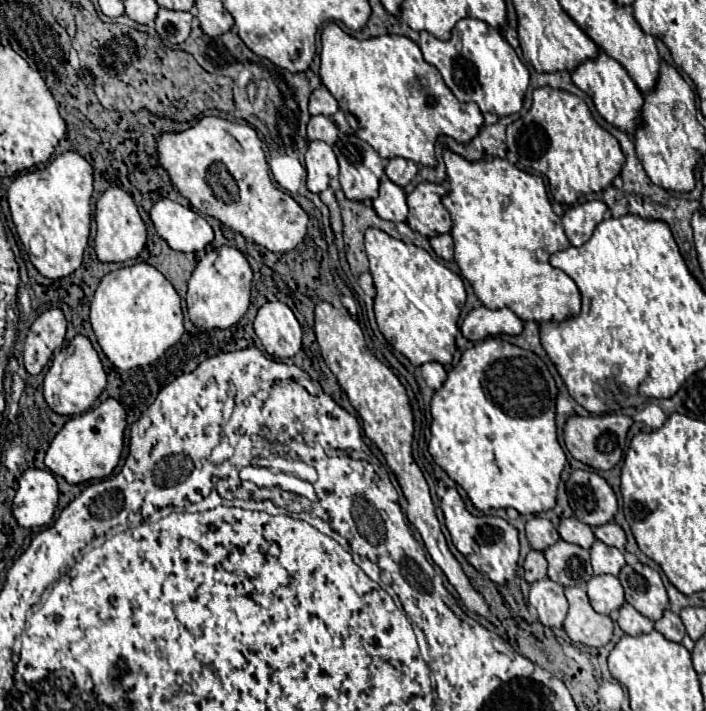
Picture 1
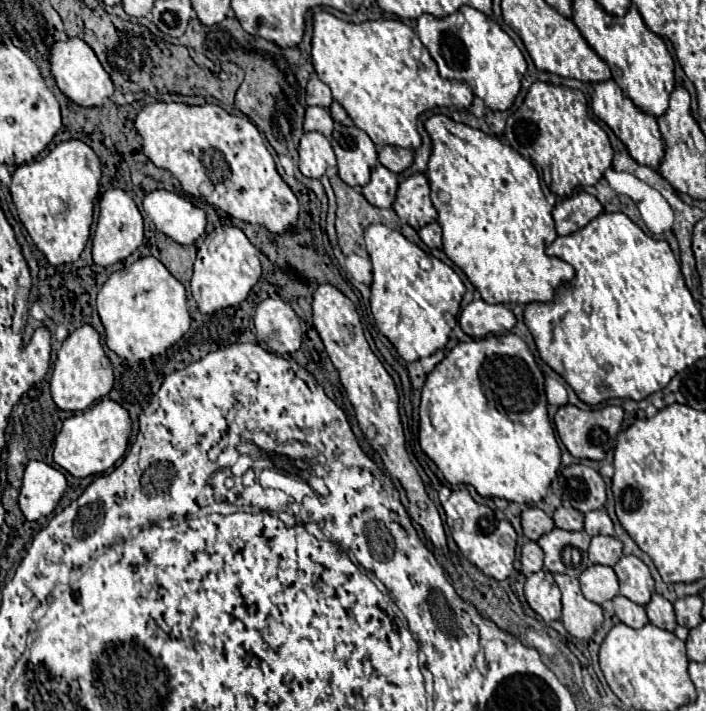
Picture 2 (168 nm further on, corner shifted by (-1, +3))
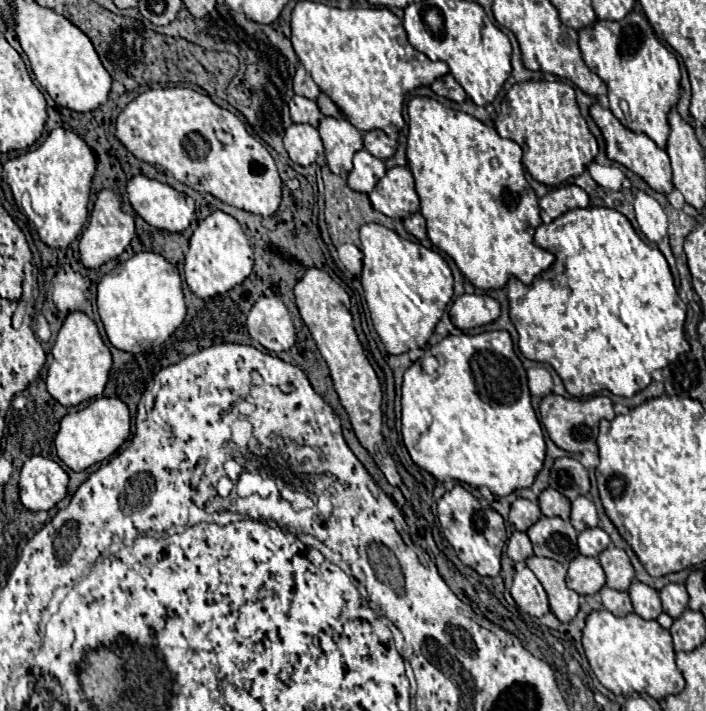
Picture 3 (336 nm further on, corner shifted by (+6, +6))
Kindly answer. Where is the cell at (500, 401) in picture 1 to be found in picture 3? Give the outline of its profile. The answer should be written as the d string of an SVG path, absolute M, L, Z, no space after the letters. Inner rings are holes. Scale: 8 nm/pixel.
M492 330L446 336L436 346L428 348L426 354L436 356L440 362L434 376L422 372L420 360L412 362L402 376L402 440L414 464L440 482L458 480L474 488L486 486L496 496L508 496L514 490L530 488L536 474L542 470L546 442L530 404L526 370L514 352L510 334L506 330Z

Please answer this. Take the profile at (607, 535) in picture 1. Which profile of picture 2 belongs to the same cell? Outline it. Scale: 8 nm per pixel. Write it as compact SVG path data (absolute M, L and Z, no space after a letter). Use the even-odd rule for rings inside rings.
M591 511L585 515L585 531L589 535L609 535L609 537L615 537L615 531L613 531L613 521L609 519L607 511Z

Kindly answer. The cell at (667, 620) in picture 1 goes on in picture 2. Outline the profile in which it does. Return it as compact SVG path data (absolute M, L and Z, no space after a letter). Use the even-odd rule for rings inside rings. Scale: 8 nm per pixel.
M655 593L651 597L651 603L645 605L645 611L647 611L647 617L653 625L657 625L659 629L665 629L665 631L675 631L677 627L677 619L675 619L675 609L673 605L663 599L659 593Z

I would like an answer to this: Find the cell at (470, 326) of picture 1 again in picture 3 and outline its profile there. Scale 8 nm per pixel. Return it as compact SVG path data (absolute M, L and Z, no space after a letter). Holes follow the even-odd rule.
M462 294L450 308L450 320L460 330L470 330L494 322L500 316L500 304L488 294Z

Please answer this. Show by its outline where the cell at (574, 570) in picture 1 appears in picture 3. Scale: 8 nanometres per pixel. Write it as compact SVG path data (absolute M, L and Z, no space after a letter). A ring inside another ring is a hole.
M542 516L528 528L528 538L532 540L534 554L554 558L562 564L568 564L578 556L576 536L578 532L572 528L572 524L562 518Z

